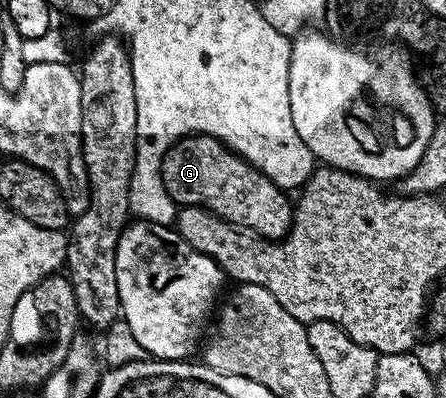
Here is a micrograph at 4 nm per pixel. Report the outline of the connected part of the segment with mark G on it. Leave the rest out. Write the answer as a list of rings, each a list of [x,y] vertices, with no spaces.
[[[191,133],[188,137],[175,141],[164,152],[160,171],[162,183],[178,207],[189,205],[208,209],[223,221],[247,229],[249,233],[264,237],[267,241],[282,241],[292,230],[293,198],[285,190],[279,189],[266,175],[262,175],[262,171],[258,171],[258,167],[251,165],[245,157],[240,157],[233,149],[229,149],[227,145],[223,145],[221,141],[210,135]]]

